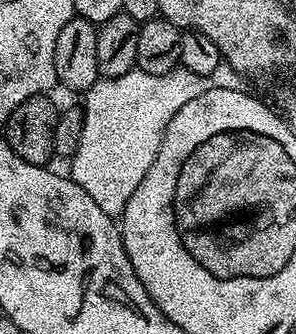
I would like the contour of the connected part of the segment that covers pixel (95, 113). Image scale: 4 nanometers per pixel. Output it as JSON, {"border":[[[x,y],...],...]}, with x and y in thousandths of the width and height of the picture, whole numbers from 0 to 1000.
{"border":[[[757,183],[703,231],[611,198],[568,219],[500,219],[456,204],[419,228],[341,231],[280,284],[274,413],[260,455],[236,479],[236,530],[358,644],[409,650],[446,578],[510,503],[581,347],[635,299],[655,299],[689,275],[730,263],[811,272],[828,257],[828,231]]]}

